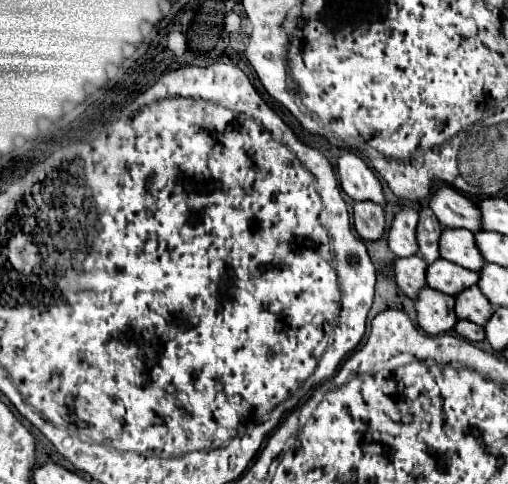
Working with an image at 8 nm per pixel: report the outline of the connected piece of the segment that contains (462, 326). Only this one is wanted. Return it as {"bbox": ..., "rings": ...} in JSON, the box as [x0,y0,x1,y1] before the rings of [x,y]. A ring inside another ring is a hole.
{"bbox":[454,319,486,343],"rings":[[[464,319],[458,321],[456,327],[454,327],[454,331],[456,331],[460,337],[464,337],[464,339],[468,339],[468,341],[472,341],[472,343],[486,339],[484,327],[480,327],[480,325],[472,323],[472,321],[464,321]]]}

